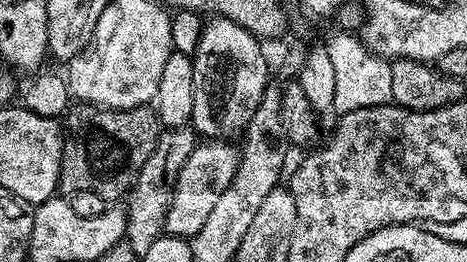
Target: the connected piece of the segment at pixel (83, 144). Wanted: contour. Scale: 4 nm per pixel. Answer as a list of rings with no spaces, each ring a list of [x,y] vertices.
[[[77,103],[70,108],[69,112],[63,118],[63,140],[61,142],[61,174],[57,180],[60,192],[65,195],[72,195],[79,191],[95,191],[95,195],[103,195],[106,203],[117,203],[117,201],[126,196],[129,190],[133,188],[133,181],[139,175],[139,171],[143,167],[143,163],[147,163],[147,155],[151,155],[151,151],[155,151],[155,143],[159,139],[162,131],[161,120],[157,117],[156,108],[149,105],[140,105],[134,109],[107,109],[98,107],[88,103]]]

